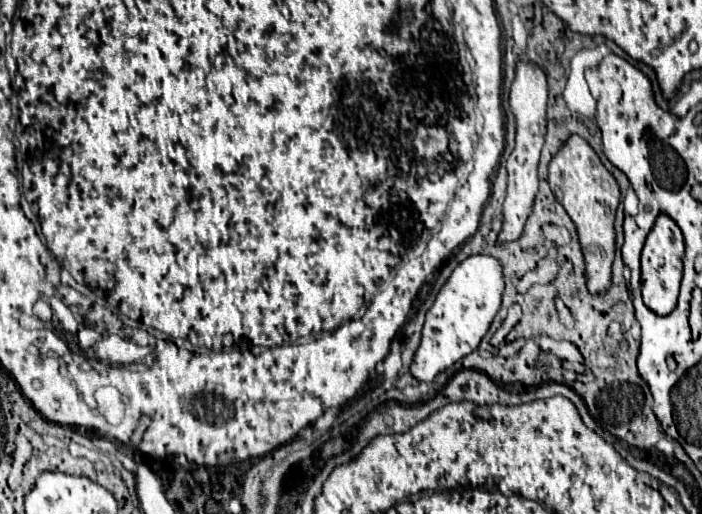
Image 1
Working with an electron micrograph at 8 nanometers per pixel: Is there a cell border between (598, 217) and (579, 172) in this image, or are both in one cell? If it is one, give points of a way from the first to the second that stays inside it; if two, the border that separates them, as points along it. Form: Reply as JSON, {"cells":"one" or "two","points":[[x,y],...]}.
{"cells":"one","points":[[585,197]]}

